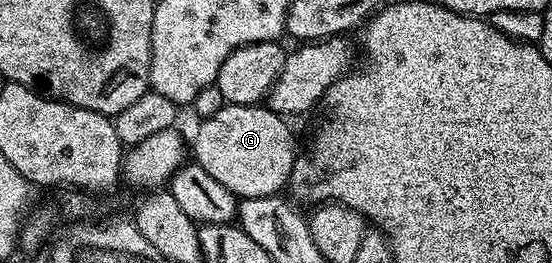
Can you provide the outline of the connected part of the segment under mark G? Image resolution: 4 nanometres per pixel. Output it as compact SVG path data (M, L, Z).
M230 103L214 117L203 120L196 131L196 140L191 140L190 151L194 162L214 181L226 185L240 199L266 197L283 192L292 177L292 166L298 148L292 144L292 131L281 116L269 111L267 106L238 105Z

